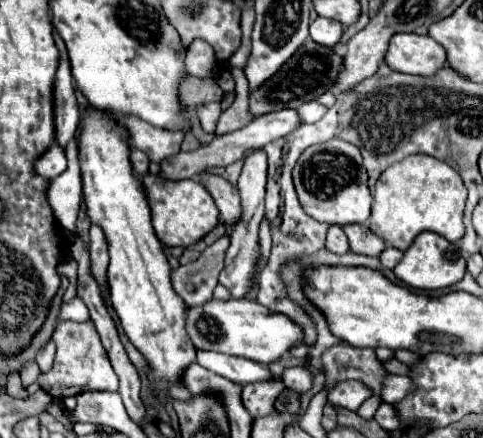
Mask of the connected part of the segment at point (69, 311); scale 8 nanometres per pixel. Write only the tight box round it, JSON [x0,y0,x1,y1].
[57,296,91,324]

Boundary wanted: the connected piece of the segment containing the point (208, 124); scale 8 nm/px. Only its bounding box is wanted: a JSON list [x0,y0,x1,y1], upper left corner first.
[197,102,221,134]

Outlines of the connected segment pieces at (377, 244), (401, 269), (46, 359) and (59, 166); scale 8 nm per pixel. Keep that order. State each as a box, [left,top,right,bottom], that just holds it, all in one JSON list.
[[343,224,385,256],[393,232,465,290],[35,340,56,372],[35,146,67,178]]

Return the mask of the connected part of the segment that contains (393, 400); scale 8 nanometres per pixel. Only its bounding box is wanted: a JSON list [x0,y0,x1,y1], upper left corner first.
[381,374,417,404]

